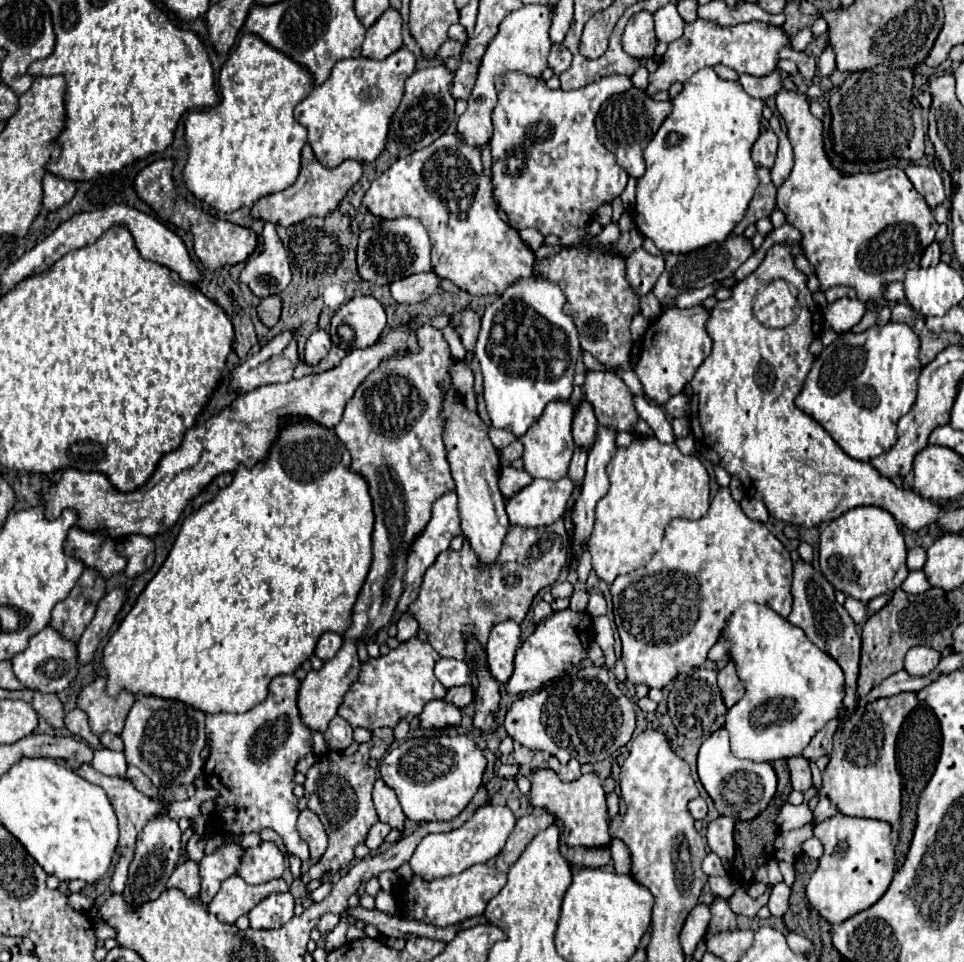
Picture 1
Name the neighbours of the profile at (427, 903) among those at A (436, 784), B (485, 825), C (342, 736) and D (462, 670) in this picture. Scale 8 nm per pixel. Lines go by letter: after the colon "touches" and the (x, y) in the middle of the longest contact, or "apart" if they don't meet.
A: apart
B: touches (454, 873)
C: apart
D: apart

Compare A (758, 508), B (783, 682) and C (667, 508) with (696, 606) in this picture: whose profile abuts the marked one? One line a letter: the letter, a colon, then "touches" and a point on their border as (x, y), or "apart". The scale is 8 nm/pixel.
A: touches (747, 515)
B: touches (735, 610)
C: touches (662, 542)

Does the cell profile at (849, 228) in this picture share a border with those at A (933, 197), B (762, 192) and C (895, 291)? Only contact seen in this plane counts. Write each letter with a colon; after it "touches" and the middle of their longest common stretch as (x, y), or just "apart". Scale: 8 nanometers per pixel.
A: touches (917, 190)
B: touches (776, 198)
C: touches (888, 285)

